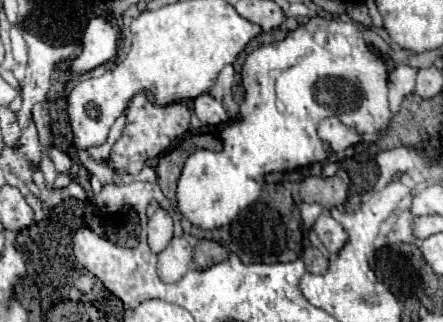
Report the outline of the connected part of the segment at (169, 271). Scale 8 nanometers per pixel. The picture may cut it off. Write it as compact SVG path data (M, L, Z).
M173 238L171 244L159 254L159 276L163 282L177 282L187 270L193 260L193 248L185 238Z

